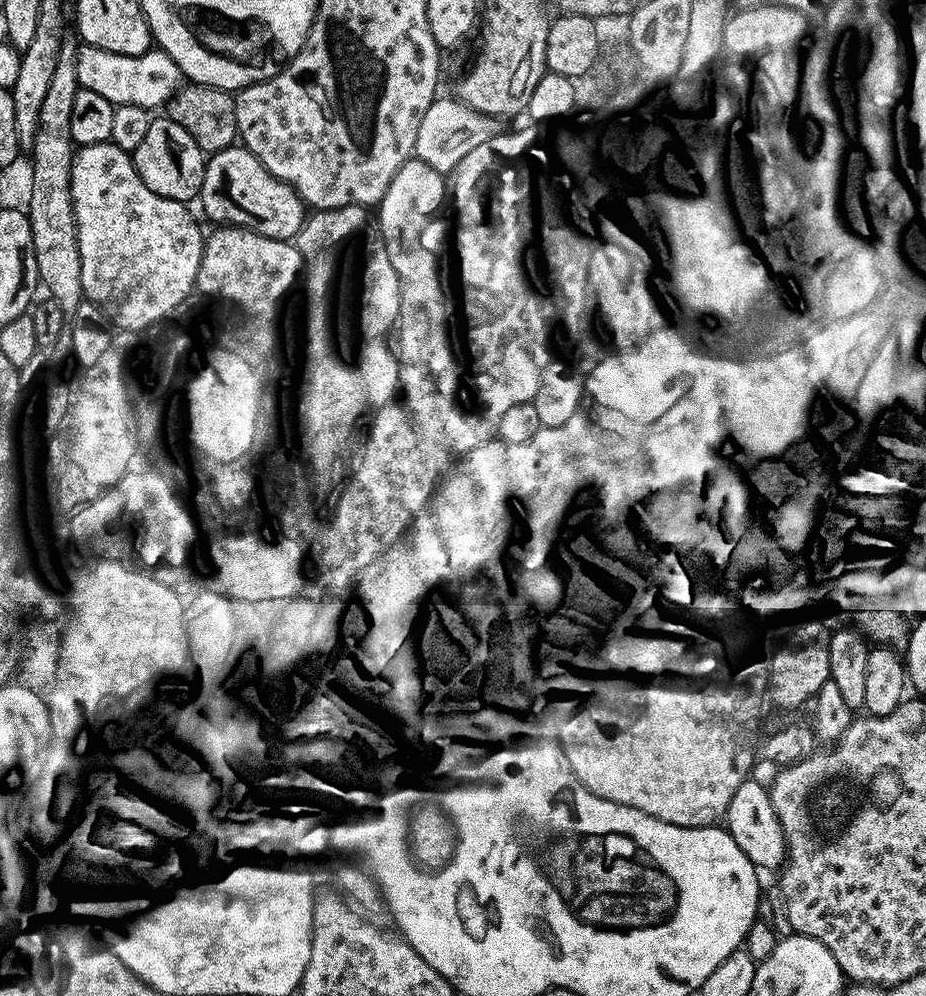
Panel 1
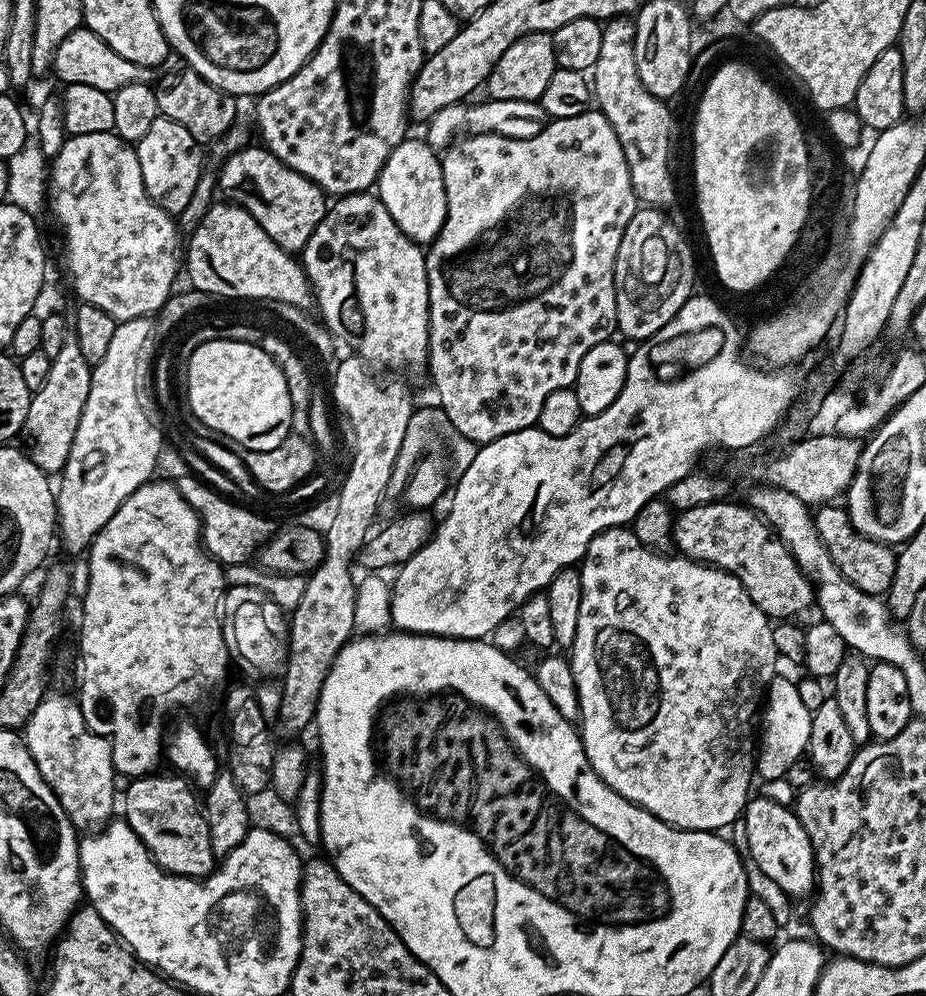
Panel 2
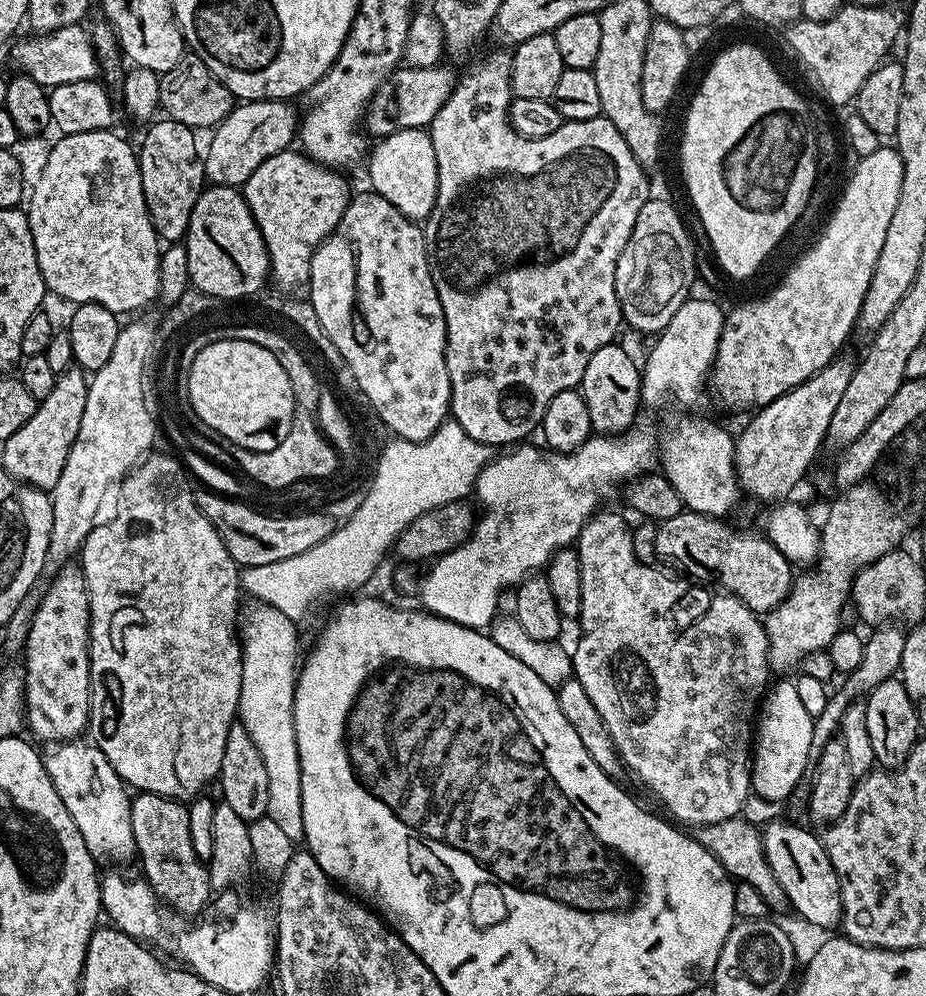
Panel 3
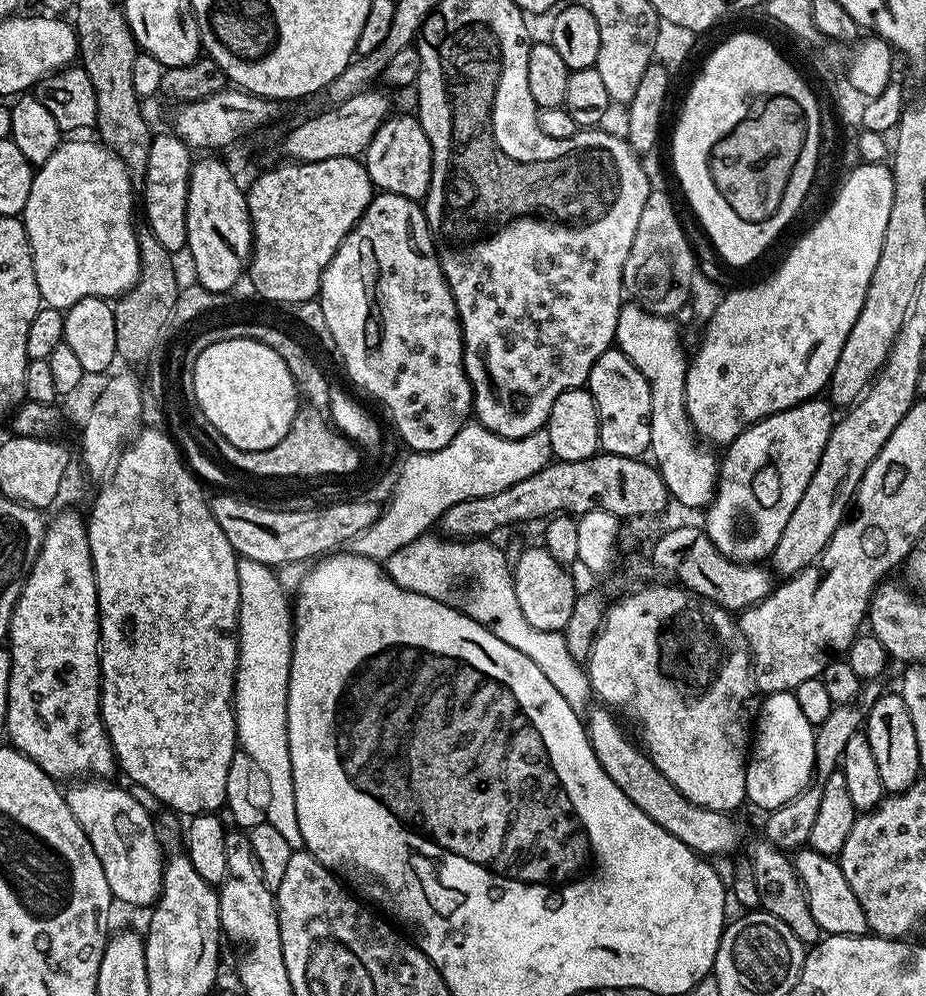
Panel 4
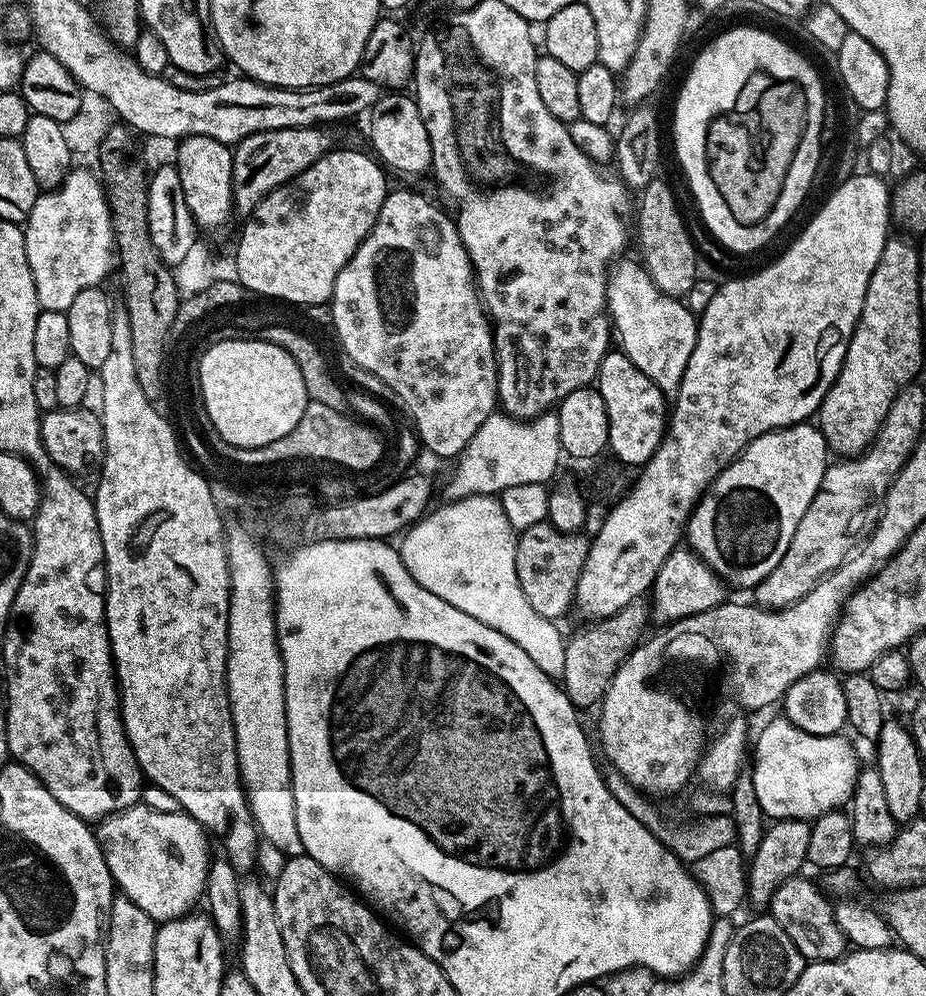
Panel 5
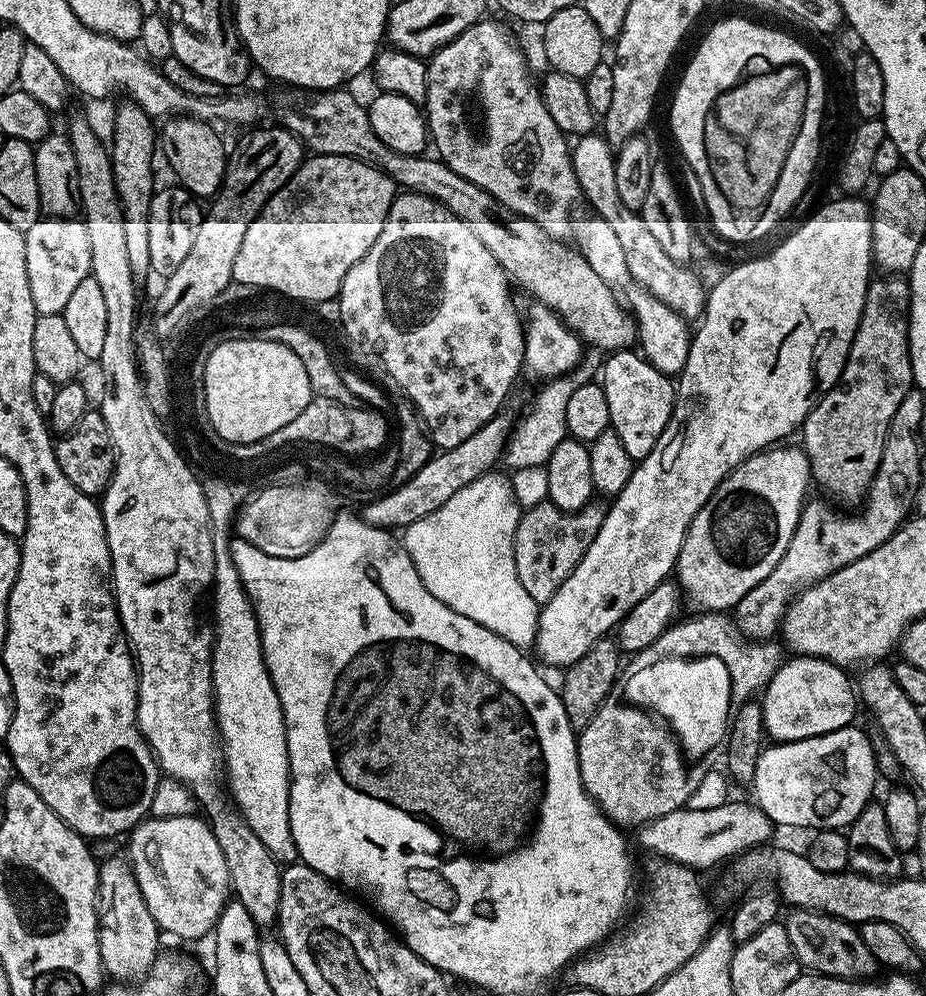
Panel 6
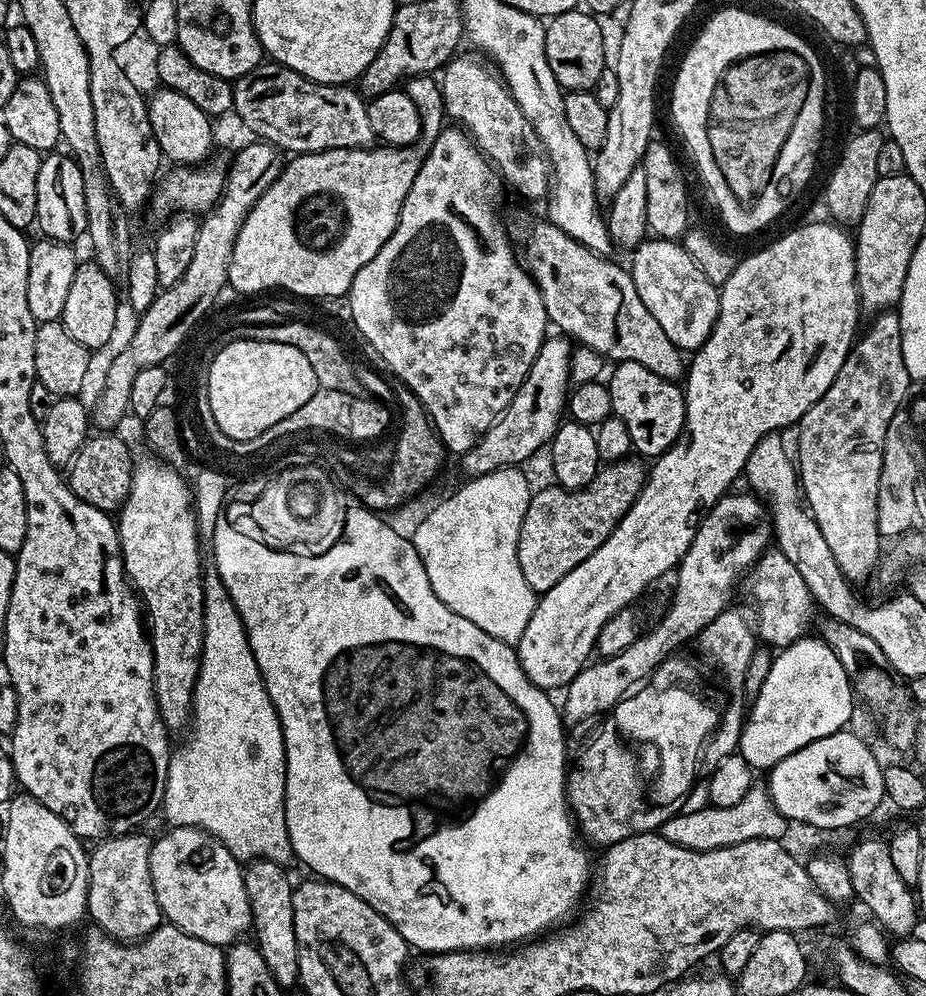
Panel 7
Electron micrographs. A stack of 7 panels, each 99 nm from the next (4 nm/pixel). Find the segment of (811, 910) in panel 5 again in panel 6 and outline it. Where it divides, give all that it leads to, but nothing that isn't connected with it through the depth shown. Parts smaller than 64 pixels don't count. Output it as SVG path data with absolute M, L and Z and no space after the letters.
M792 908L789 916L783 917L782 923L794 946L796 961L801 969L817 976L833 976L839 980L863 980L875 977L878 965L874 954L862 942L860 929L855 924L848 924L825 912L812 912L808 908Z

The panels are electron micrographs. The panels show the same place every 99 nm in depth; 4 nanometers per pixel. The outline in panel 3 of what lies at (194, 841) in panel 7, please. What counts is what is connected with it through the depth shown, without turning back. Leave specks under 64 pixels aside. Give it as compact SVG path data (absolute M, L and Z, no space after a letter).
M83 739L61 740L47 745L43 749L46 774L50 774L50 782L54 782L54 790L58 790L58 798L70 810L70 818L74 818L74 826L78 826L78 834L82 834L82 842L86 842L86 850L98 862L104 860L128 860L137 855L136 843L132 837L130 810L132 801L129 789L120 775L110 766L106 754L91 742Z

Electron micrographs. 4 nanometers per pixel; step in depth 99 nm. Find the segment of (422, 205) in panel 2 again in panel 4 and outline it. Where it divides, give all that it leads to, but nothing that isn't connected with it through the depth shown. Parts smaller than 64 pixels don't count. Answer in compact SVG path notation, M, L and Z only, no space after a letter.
M389 115L378 126L370 146L364 151L362 163L370 174L373 189L390 194L402 194L404 198L420 202L428 194L432 181L432 151L430 138L422 130L419 119L412 116Z

